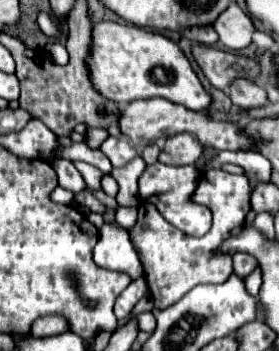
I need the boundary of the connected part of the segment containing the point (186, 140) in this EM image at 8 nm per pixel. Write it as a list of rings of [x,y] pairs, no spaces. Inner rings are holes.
[[[176,134],[166,140],[166,148],[160,152],[160,162],[170,166],[194,164],[204,154],[202,148],[204,146],[190,134]]]

